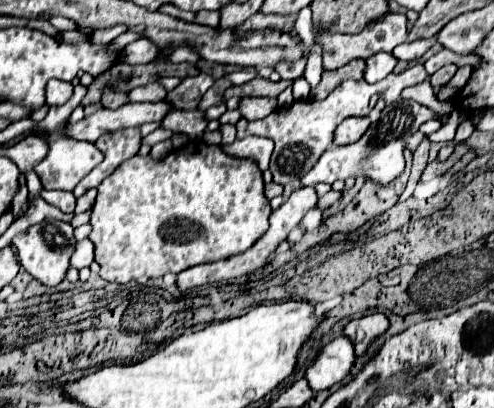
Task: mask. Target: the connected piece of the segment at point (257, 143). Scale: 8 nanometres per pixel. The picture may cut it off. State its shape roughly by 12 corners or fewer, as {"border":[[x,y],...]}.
{"border":[[248,136],[223,146],[227,154],[257,158],[267,170],[273,142]]}

